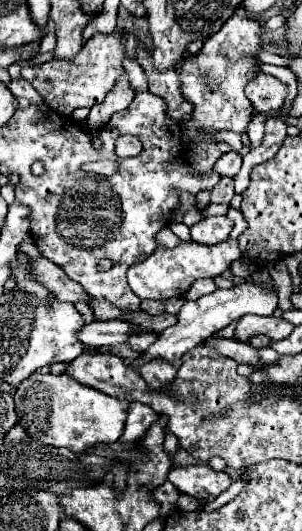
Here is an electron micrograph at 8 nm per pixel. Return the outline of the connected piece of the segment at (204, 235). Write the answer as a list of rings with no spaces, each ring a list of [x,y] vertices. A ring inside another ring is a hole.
[[[210,216],[202,218],[198,224],[190,228],[192,240],[198,244],[218,244],[230,238],[230,232],[234,228],[234,222],[226,216]]]

